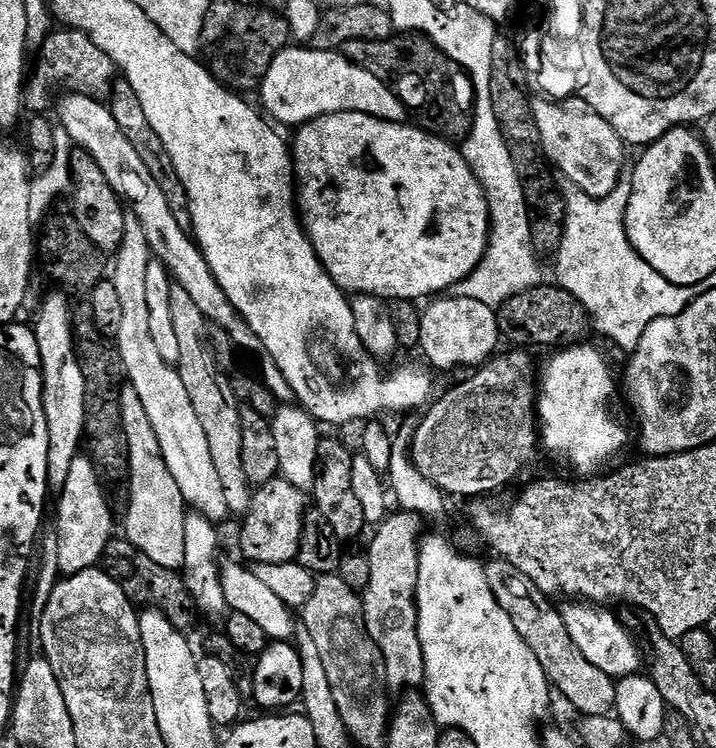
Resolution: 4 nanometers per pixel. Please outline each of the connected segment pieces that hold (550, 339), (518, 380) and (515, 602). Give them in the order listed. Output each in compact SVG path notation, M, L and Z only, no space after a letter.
M552 286L552 288L544 287L528 288L524 292L514 294L505 304L501 304L495 309L496 325L498 326L501 337L505 341L509 340L512 343L509 345L528 346L524 344L533 344L536 348L556 350L561 346L571 346L585 339L584 331L589 331L590 319L588 313L584 311L584 307L564 288L559 286Z
M508 351L512 352L505 356L493 355L471 373L473 376L469 380L454 385L445 396L437 395L423 413L425 416L421 418L420 425L412 436L412 464L421 472L422 477L449 497L484 498L489 495L487 492L498 491L503 484L510 483L519 474L528 455L538 448L538 424L534 413L538 392L534 387L533 377L532 380L528 377L528 367L532 360L524 353L527 351Z
M492 558L492 561L487 561L486 569L488 585L498 606L502 606L502 610L510 614L526 646L534 650L540 663L540 671L546 677L547 683L553 689L556 687L585 718L609 715L616 702L616 686L613 677L598 670L598 666L590 666L590 662L582 658L578 646L574 646L570 634L566 634L563 615L557 609L555 612L548 605L551 603L547 599L530 591L527 578L518 572L509 571L499 559Z

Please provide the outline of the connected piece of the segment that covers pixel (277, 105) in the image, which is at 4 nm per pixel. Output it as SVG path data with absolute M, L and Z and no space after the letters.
M289 46L276 55L274 62L270 62L263 80L259 81L259 88L260 100L264 103L265 110L280 124L292 124L291 126L309 124L311 120L316 120L319 116L329 116L335 112L361 112L376 116L379 120L393 122L403 121L406 116L404 105L400 103L400 99L388 85L374 78L374 74L362 70L347 56L336 50L323 52L311 46L305 46L305 48Z

